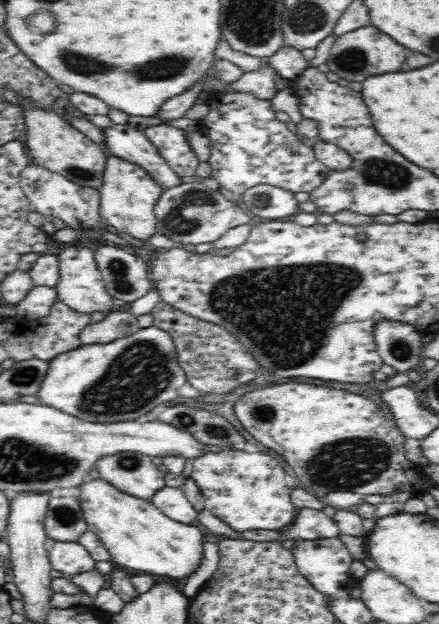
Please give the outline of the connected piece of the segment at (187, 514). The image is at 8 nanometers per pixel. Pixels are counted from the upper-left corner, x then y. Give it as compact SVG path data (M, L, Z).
M165 486L151 497L150 503L167 517L184 524L193 524L199 515L181 488Z

